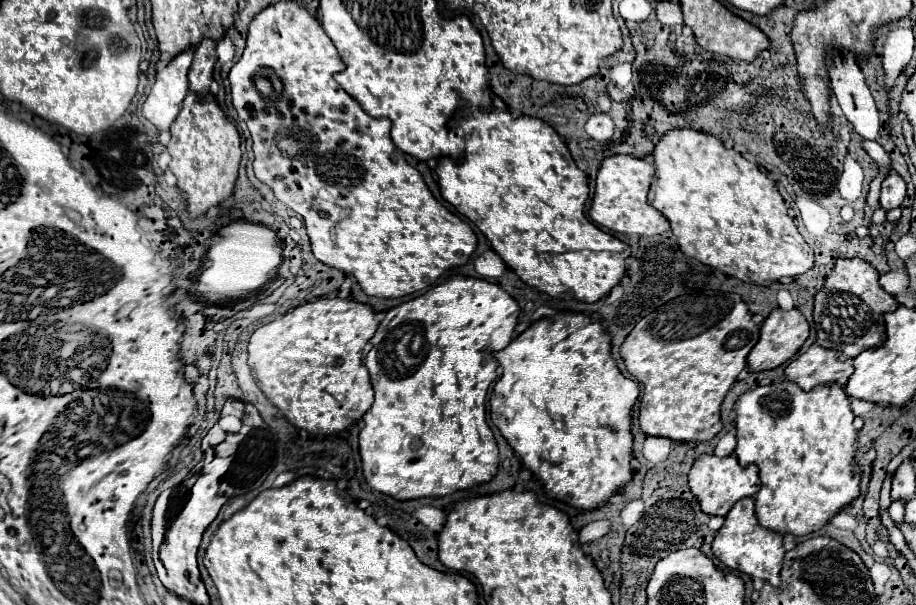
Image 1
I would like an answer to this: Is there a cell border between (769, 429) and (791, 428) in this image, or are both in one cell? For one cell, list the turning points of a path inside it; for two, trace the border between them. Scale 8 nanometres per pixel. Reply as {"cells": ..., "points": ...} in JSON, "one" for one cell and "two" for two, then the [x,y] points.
{"cells":"one","points":[[781,429]]}

